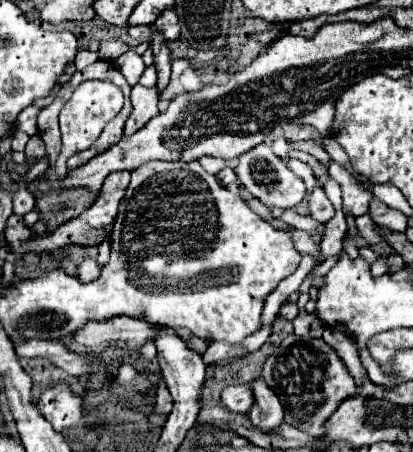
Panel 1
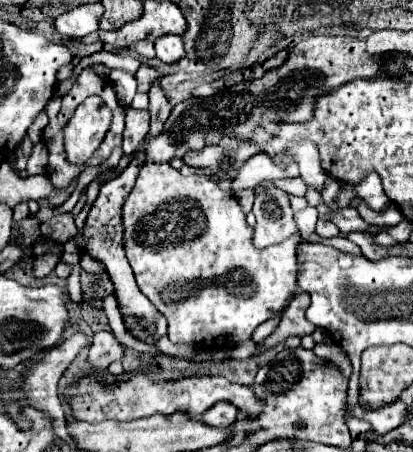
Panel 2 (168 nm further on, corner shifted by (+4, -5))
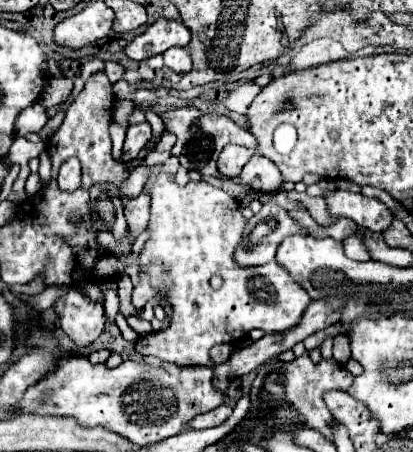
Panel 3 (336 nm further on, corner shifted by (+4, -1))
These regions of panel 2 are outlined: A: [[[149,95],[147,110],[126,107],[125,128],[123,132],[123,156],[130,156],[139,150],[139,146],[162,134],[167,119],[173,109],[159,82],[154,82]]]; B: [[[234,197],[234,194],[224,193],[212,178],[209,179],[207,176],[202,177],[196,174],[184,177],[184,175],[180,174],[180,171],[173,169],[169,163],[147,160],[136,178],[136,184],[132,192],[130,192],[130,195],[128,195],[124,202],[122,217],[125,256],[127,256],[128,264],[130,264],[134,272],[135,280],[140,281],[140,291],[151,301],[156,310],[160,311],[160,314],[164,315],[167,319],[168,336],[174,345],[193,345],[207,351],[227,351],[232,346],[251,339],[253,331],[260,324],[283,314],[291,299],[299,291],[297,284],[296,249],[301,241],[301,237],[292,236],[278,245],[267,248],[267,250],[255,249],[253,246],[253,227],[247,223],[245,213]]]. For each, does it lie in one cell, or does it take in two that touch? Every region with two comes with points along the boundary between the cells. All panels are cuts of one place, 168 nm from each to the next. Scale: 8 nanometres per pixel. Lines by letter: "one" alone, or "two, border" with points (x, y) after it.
A: two, border (147, 109), (149, 126), (144, 136), (145, 142)
B: one

